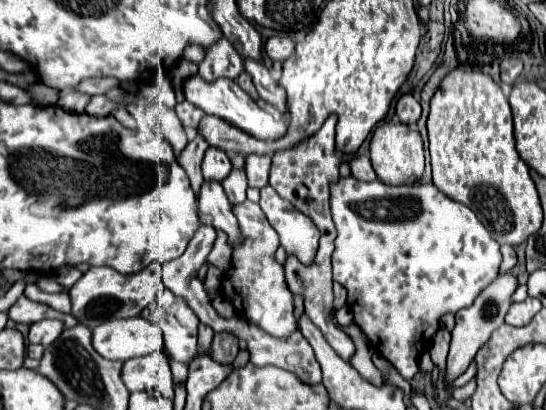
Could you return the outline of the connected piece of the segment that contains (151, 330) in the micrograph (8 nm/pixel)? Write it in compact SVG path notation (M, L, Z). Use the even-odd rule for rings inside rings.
M131 317L97 325L93 329L93 347L105 359L127 361L163 349L163 337L155 323L143 317Z

